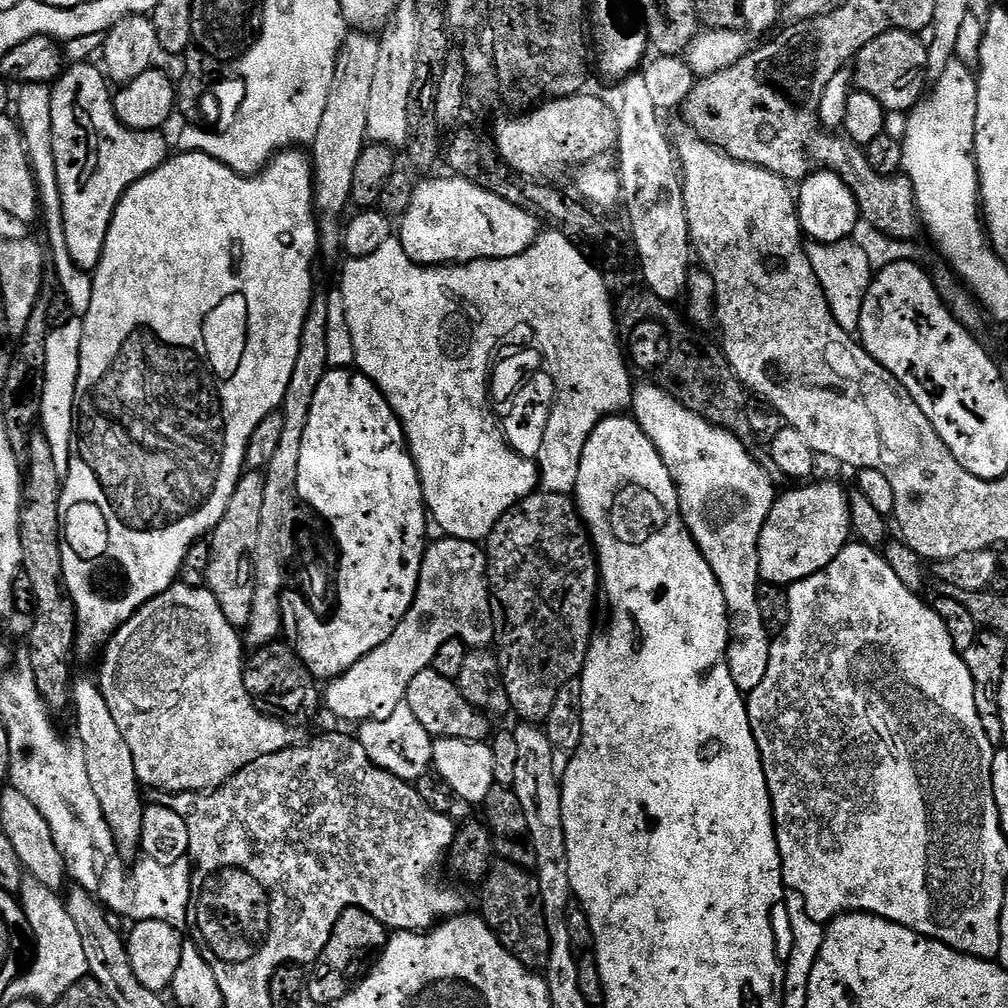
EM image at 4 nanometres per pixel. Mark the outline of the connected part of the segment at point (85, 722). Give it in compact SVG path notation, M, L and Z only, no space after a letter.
M77 679L72 686L70 704L73 709L76 707L74 736L86 754L86 774L90 774L90 786L102 805L102 814L106 814L106 826L114 834L121 858L125 862L135 861L141 851L146 800L140 797L142 785L134 770L134 754L130 754L130 746L126 746L126 738L122 738L122 730L118 730L118 722L114 722L114 714L110 714L110 706L106 706L106 698L95 679Z

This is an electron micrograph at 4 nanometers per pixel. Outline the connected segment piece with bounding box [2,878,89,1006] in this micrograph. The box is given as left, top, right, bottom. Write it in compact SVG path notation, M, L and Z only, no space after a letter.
M31 878L25 879L24 885L20 887L18 903L24 912L27 931L32 931L36 939L36 957L28 972L21 971L16 980L6 986L6 994L2 997L5 1005L30 1000L37 1005L54 1006L62 994L74 986L74 982L89 975L86 950L82 950L82 934L78 934L78 926L74 926L74 918L70 918L67 903L56 896L59 895L53 889Z

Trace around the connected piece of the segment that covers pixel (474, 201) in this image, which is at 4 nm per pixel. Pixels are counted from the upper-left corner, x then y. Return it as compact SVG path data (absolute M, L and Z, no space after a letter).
M452 174L447 175L441 180L421 179L414 190L414 198L410 206L399 221L398 238L402 242L402 250L406 250L406 254L415 264L447 266L469 264L475 260L514 258L525 252L536 241L536 237L541 235L541 221L527 208L506 202L506 198L498 198L498 194L478 186L472 180L457 178Z

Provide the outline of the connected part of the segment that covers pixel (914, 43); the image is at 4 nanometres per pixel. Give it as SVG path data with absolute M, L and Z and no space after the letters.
M888 31L868 43L859 52L852 66L855 87L861 92L873 94L886 112L911 111L919 103L925 91L924 82L928 80L927 45L919 40L915 33Z

